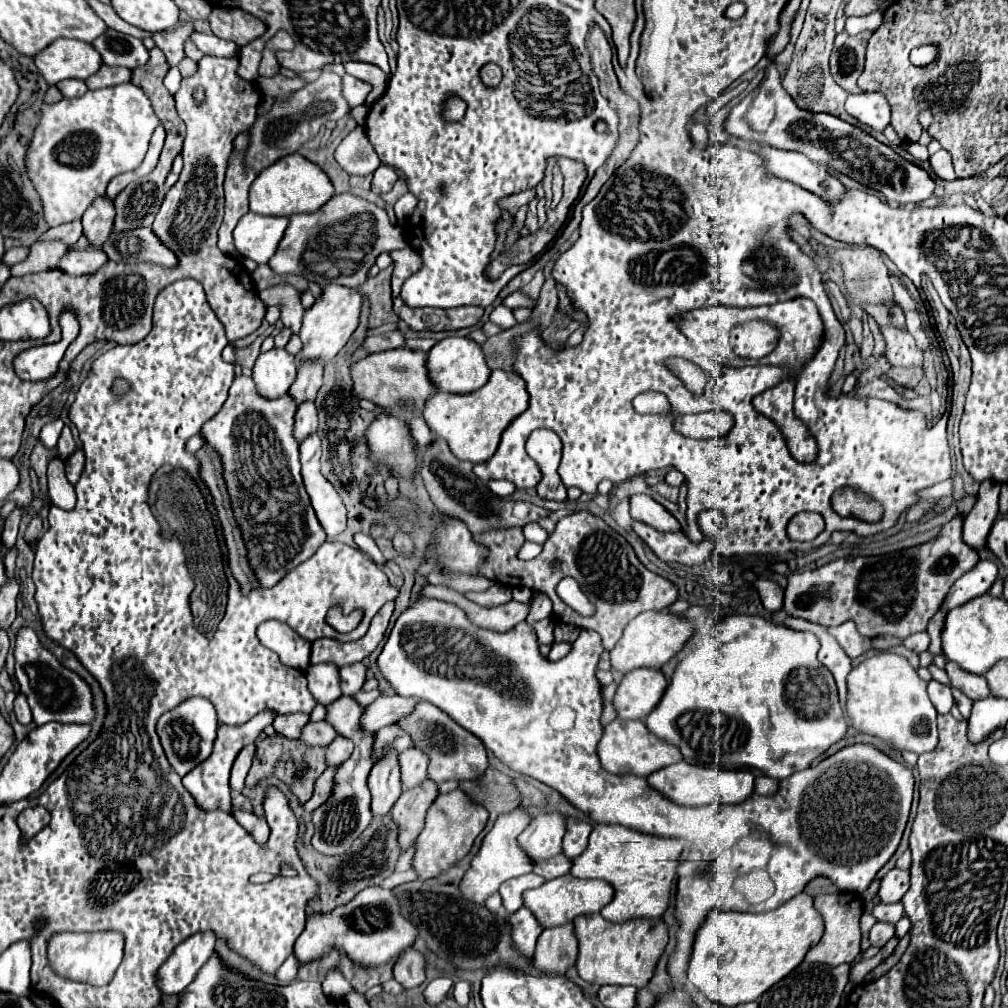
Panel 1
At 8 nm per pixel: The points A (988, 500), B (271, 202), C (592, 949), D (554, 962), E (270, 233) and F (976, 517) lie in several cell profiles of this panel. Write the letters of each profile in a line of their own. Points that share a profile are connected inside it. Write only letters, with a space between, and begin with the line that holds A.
A F
B
C
D
E

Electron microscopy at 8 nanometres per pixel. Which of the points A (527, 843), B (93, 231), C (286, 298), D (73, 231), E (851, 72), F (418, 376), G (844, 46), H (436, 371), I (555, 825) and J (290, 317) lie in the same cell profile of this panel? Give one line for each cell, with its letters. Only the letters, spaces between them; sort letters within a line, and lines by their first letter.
A I
B
C J
D
E G
F
H

